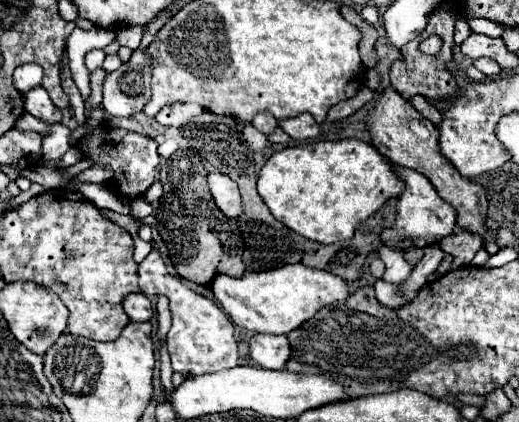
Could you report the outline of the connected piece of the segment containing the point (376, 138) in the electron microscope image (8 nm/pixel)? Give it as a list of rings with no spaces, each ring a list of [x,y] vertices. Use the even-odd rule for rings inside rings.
[[[385,88],[379,92],[379,98],[373,106],[373,110],[367,114],[367,130],[371,134],[371,144],[385,156],[389,158],[389,162],[403,166],[403,168],[413,168],[417,172],[421,172],[423,176],[429,178],[429,182],[435,186],[435,190],[439,192],[439,196],[449,202],[455,210],[457,210],[457,224],[463,226],[469,232],[479,234],[481,238],[487,238],[485,242],[485,250],[489,254],[495,254],[499,250],[497,240],[493,238],[493,232],[485,226],[485,216],[487,216],[487,198],[485,198],[485,190],[463,178],[453,166],[451,162],[439,152],[439,130],[433,126],[431,120],[423,118],[409,100],[403,100],[399,92],[395,92],[393,88]],[[411,118],[419,118],[423,122],[423,126],[429,130],[429,138],[427,140],[419,140],[417,134],[411,130],[411,126],[407,124]]]

